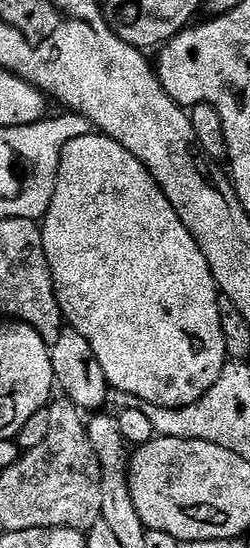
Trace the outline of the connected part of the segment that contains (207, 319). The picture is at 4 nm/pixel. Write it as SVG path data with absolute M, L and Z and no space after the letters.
M102 134L73 138L73 142L69 142L61 154L57 186L53 190L53 202L41 221L41 227L51 281L55 287L55 297L59 309L63 312L64 321L74 332L81 334L81 338L85 338L89 346L93 346L93 354L97 354L97 362L101 362L101 370L105 370L105 378L110 387L135 395L158 408L184 408L201 399L213 386L213 382L221 378L221 370L229 363L229 357L225 350L225 334L221 330L223 317L219 313L221 293L209 270L209 262L205 262L205 254L201 254L189 230L185 230L185 222L177 218L161 186L151 177L149 170L145 170L145 166L137 162L137 158L129 154L129 150L125 150L125 146L113 142Z

